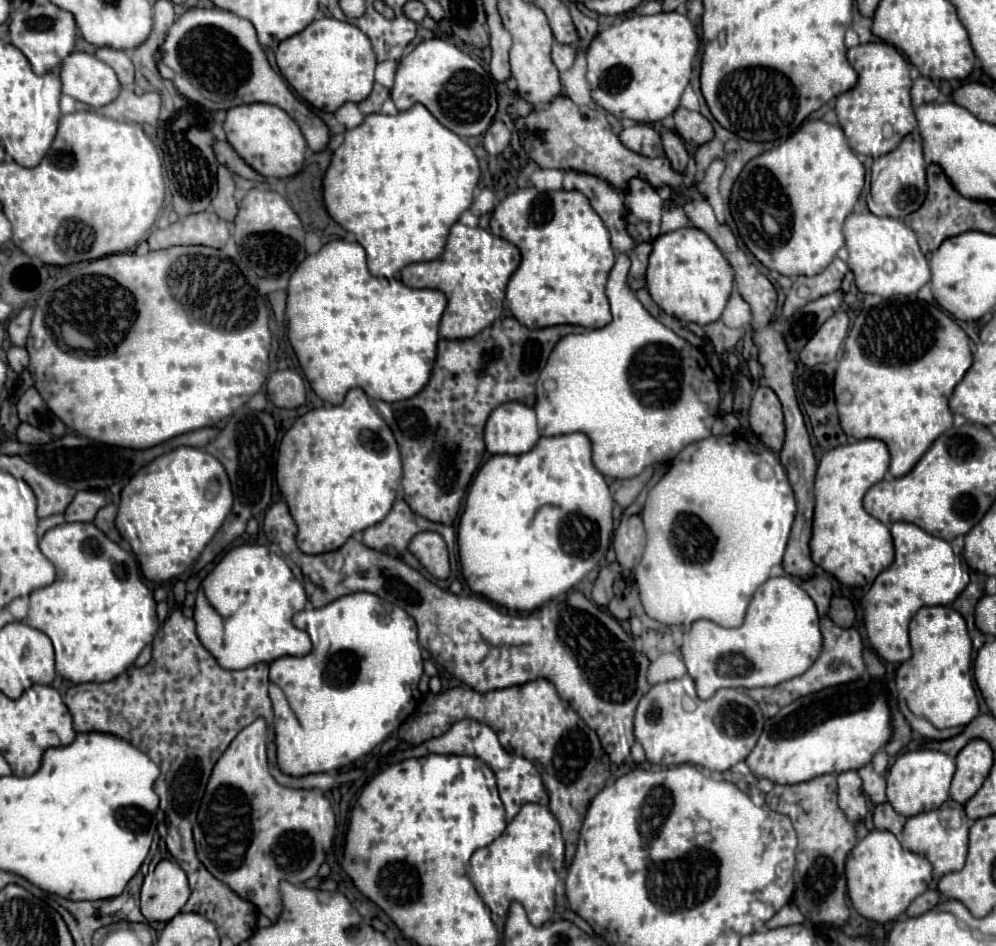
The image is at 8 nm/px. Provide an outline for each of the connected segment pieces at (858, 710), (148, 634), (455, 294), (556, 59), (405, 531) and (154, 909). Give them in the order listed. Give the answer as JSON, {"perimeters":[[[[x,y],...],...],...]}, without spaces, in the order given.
{"perimeters":[[[[863,677],[815,695],[801,697],[767,719],[765,729],[747,757],[749,769],[757,777],[773,783],[803,783],[825,773],[861,769],[891,739],[889,689],[881,679]]],[[[63,523],[49,529],[39,541],[43,555],[55,565],[57,581],[31,593],[27,625],[43,631],[53,641],[56,671],[73,683],[111,681],[133,665],[141,649],[153,641],[159,621],[155,599],[139,577],[137,559],[105,537],[93,523]]],[[[455,223],[451,227],[445,253],[429,263],[413,263],[401,271],[401,281],[415,289],[439,289],[447,297],[447,309],[441,317],[439,335],[443,339],[469,339],[501,317],[505,287],[513,271],[519,267],[521,255],[517,247],[481,227]]],[[[555,43],[551,55],[553,55],[553,63],[557,65],[557,69],[559,71],[567,71],[573,65],[573,59],[575,59],[575,47],[573,45]]],[[[395,501],[389,515],[363,531],[363,543],[371,549],[383,551],[383,553],[397,553],[409,563],[413,569],[417,569],[417,559],[407,551],[407,543],[413,535],[419,531],[437,531],[445,537],[447,545],[453,549],[455,543],[455,531],[443,523],[433,523],[429,519],[423,519],[415,515],[405,501]]],[[[163,859],[155,867],[153,881],[147,883],[147,887],[141,889],[141,913],[147,921],[165,921],[167,923],[181,911],[181,907],[187,903],[189,895],[191,895],[191,889],[189,889],[185,871],[177,863]]]]}

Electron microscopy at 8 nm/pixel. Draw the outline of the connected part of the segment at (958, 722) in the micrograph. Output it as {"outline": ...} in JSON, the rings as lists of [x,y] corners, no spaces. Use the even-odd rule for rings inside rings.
{"outline":[[[921,607],[909,623],[909,637],[913,657],[897,669],[895,677],[901,707],[907,707],[903,715],[921,737],[935,741],[951,739],[979,714],[971,670],[971,639],[965,619],[951,607]],[[909,711],[915,715],[909,715]]]}

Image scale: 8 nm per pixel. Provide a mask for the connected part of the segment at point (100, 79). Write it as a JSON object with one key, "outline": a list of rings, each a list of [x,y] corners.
{"outline":[[[75,51],[61,63],[63,93],[99,109],[117,99],[121,85],[115,71],[95,55]]]}

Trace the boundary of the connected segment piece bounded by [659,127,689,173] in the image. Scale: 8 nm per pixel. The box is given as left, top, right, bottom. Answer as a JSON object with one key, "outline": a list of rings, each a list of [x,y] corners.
{"outline":[[[661,127],[661,141],[663,141],[663,149],[665,149],[665,155],[669,157],[669,161],[673,163],[673,169],[683,173],[687,169],[687,161],[689,161],[689,155],[685,151],[685,145],[681,141],[681,137],[667,129],[667,127]]]}

